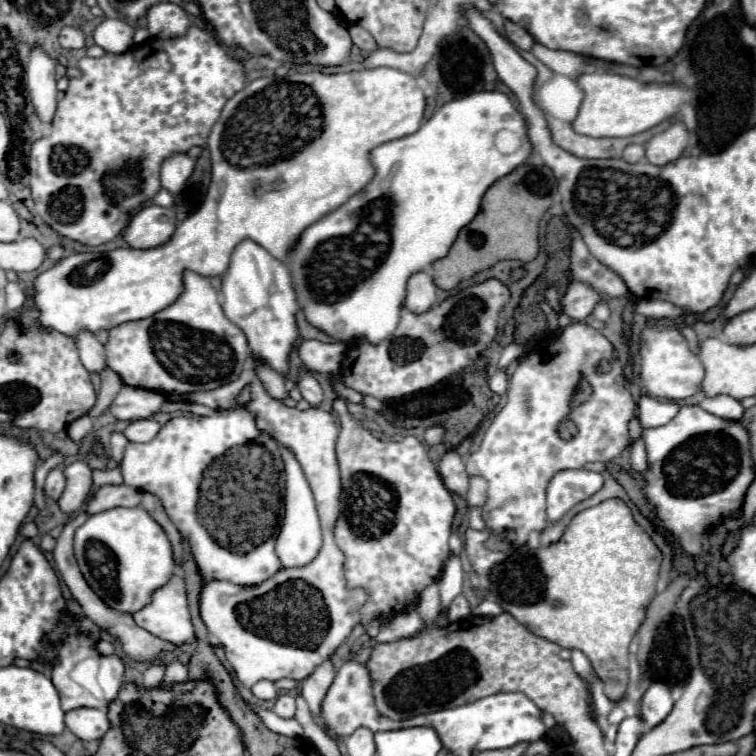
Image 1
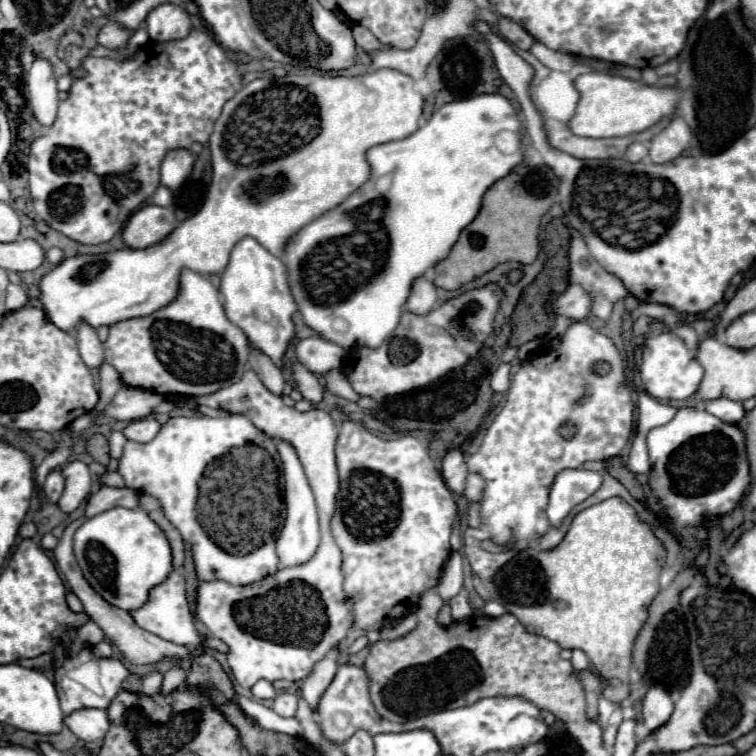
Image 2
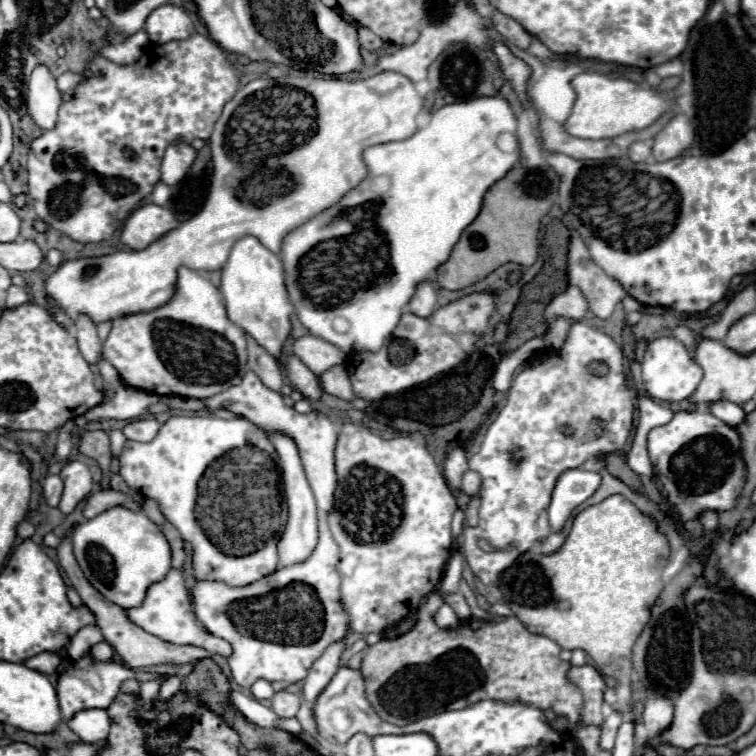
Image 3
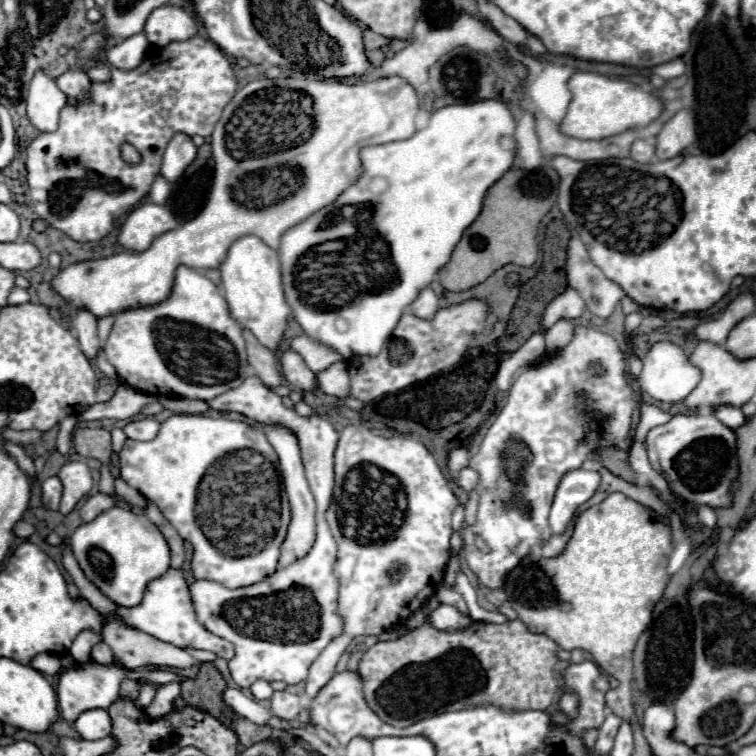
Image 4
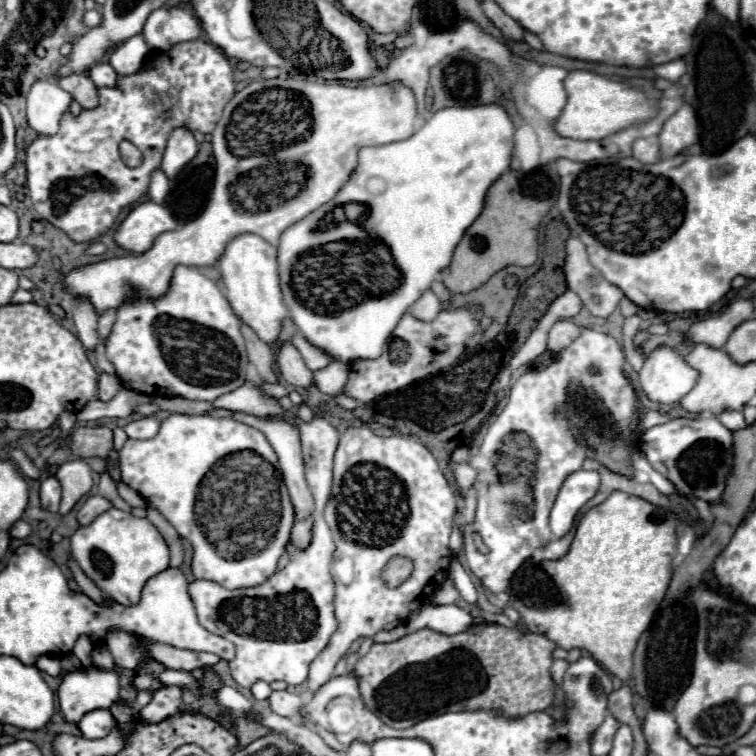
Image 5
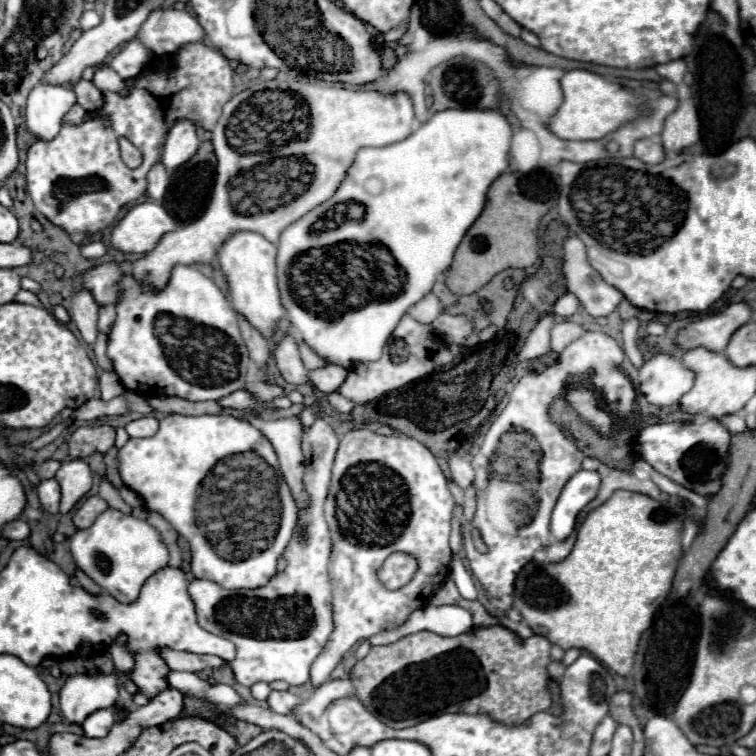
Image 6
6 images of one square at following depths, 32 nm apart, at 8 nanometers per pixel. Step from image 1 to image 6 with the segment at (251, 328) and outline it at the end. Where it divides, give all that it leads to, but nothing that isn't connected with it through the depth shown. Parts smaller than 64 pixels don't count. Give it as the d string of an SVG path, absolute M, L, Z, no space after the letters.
M234 232L222 246L218 252L218 264L222 268L222 272L228 278L230 284L230 302L234 304L234 308L238 312L242 312L248 322L258 328L266 338L272 334L274 324L282 318L284 314L284 306L280 304L280 292L278 292L278 284L276 284L276 244L268 242L264 236L260 236L258 232Z

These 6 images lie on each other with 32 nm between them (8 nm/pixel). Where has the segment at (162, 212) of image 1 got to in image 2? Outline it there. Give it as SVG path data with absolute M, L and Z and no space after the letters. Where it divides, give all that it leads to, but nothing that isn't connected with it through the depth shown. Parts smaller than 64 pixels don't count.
M146 204L128 218L122 240L130 248L148 248L164 240L176 228L176 224L178 220L172 208Z

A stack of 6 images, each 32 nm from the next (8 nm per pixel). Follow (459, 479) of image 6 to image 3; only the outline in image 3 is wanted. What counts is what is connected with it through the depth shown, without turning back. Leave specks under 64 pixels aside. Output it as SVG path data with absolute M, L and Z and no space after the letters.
M466 470L466 472L464 472L464 476L462 476L462 490L464 490L468 496L478 494L480 484L482 484L482 478L480 478L476 472L472 472L472 470Z

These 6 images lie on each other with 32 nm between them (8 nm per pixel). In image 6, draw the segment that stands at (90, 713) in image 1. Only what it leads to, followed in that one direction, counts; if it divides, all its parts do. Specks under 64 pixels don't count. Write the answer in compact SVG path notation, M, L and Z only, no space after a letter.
M112 708L98 710L98 712L94 712L92 716L86 718L86 722L82 724L82 728L84 728L84 732L86 732L88 738L104 738L110 732L110 728L114 726L116 718L118 716L116 716L116 712Z

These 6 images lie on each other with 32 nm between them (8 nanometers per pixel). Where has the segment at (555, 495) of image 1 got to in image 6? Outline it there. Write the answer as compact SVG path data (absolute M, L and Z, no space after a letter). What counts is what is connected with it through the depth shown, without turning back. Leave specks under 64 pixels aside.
M580 470L574 478L568 480L568 484L564 486L564 490L554 506L552 520L550 520L552 536L558 542L566 540L574 532L578 514L584 510L584 506L588 502L592 502L596 498L598 488L600 488L600 474L598 472Z

